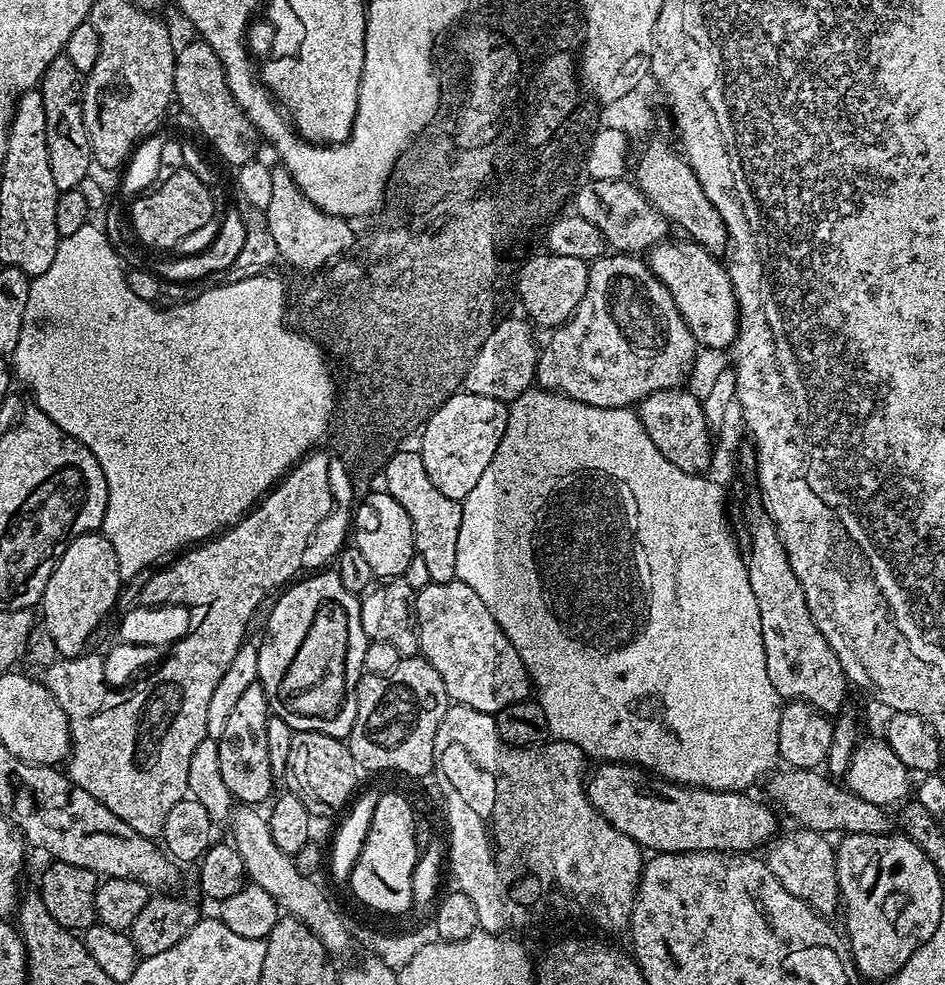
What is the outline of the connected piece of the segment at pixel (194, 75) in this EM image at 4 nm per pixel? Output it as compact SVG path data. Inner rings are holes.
M192 38L189 44L179 45L174 66L174 86L172 87L175 103L196 123L196 128L212 143L212 148L233 166L241 166L257 159L256 144L258 133L246 118L242 106L234 102L230 86L226 86L226 74L218 54L199 38Z

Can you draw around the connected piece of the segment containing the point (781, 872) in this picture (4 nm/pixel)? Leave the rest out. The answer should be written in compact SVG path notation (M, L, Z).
M797 827L795 831L786 833L784 837L781 835L767 849L768 869L772 871L774 878L778 878L778 882L782 882L782 886L786 886L786 890L790 890L790 894L794 894L794 898L802 898L802 902L810 905L819 916L832 918L841 907L833 841L828 841L831 839L825 833L811 832L808 828Z

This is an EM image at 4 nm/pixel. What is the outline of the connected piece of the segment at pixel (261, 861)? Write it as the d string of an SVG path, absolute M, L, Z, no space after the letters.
M240 806L233 811L230 817L232 824L231 843L236 845L238 854L242 854L242 862L248 871L248 880L253 884L262 886L262 890L270 893L270 898L287 915L295 917L303 922L315 936L322 942L322 946L330 954L349 951L353 944L347 941L344 928L341 928L345 917L336 913L336 908L324 897L324 892L315 883L311 876L304 876L296 868L296 861L287 856L282 850L278 850L274 838L270 838L270 826L268 817L262 811L252 806Z

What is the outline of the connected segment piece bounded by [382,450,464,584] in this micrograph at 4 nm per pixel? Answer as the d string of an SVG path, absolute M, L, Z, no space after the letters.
M398 450L384 463L382 473L383 491L389 492L410 514L410 526L414 530L414 542L416 554L422 558L430 574L432 583L450 582L456 579L456 567L458 566L458 530L462 530L463 503L454 498L446 498L441 494L438 486L430 482L430 474L426 474L426 466L422 466L422 458L419 451L404 452Z

